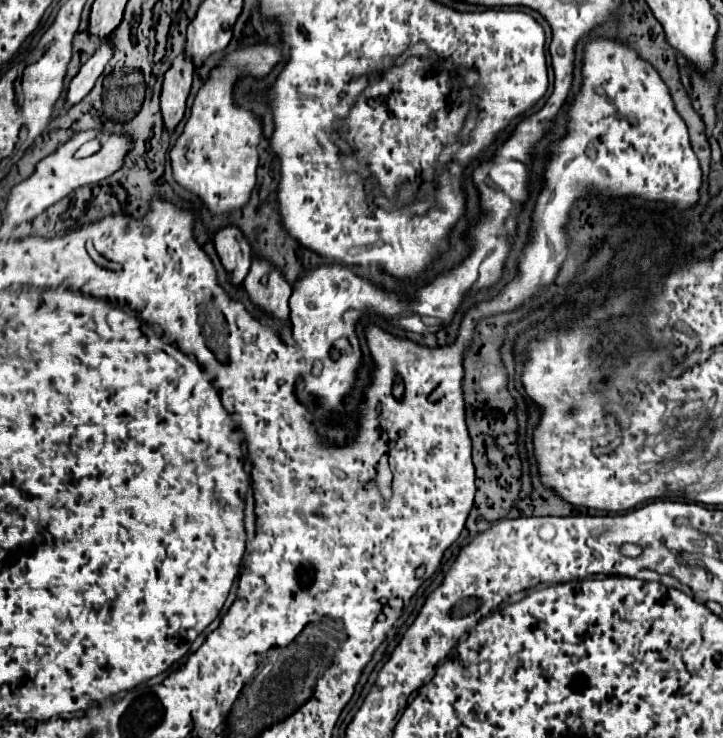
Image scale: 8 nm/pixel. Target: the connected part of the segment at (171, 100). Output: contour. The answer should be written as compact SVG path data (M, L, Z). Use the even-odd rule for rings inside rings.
M184 55L176 57L176 63L166 71L160 91L160 111L164 121L182 121L186 111L186 99L190 93L194 65Z

